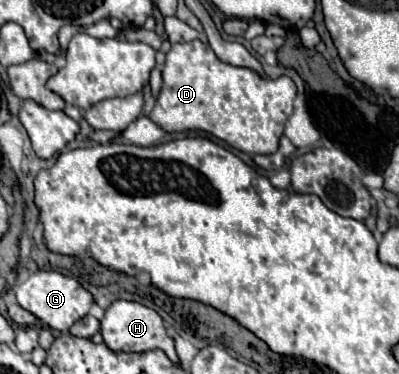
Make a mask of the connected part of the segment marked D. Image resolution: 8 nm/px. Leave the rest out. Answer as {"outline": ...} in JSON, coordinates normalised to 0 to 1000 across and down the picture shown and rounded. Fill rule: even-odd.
{"outline":[[[506,110],[436,115],[416,142],[406,238],[391,259],[376,318],[421,356],[516,350],[586,398],[677,414],[697,398],[712,329],[732,302],[742,227],[722,206],[657,211],[632,184],[556,168],[526,120]]]}

